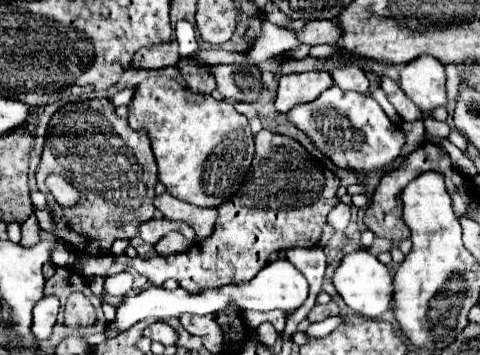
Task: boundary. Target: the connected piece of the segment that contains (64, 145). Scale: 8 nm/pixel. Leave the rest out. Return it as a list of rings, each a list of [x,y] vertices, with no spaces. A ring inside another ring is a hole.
[[[107,98],[69,104],[51,118],[43,156],[41,156],[41,162],[37,168],[37,186],[41,192],[45,192],[49,196],[49,210],[57,224],[55,236],[59,240],[67,242],[75,252],[109,254],[109,248],[115,240],[133,238],[137,234],[139,224],[145,220],[151,220],[157,210],[153,206],[155,184],[157,184],[157,164],[153,158],[147,134],[143,130],[131,130],[127,120],[119,118],[115,114],[115,106]],[[49,174],[63,176],[71,186],[75,186],[81,192],[77,206],[71,206],[71,208],[57,206],[55,198],[51,198],[45,188],[45,178]]]

